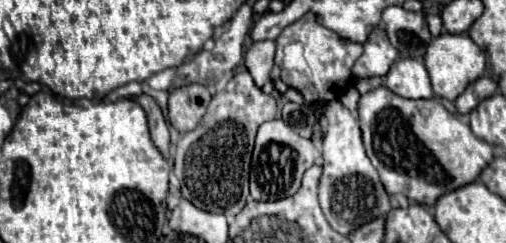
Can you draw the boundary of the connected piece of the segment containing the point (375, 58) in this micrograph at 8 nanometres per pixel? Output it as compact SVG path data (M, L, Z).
M375 26L363 44L363 54L353 66L353 76L385 76L395 60L395 48L391 46L385 28Z

